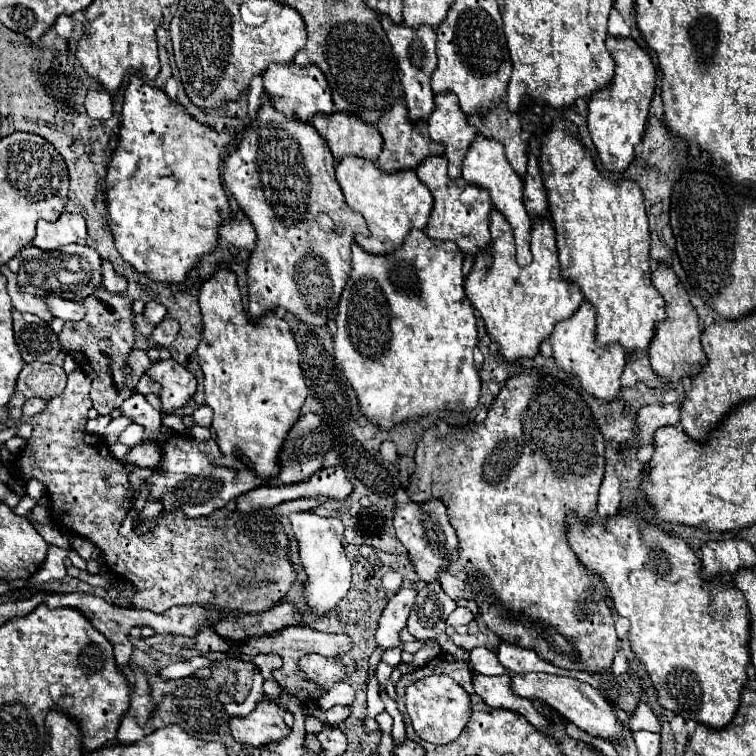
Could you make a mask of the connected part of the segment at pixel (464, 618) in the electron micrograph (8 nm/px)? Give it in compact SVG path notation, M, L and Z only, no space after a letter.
M456 607L456 609L448 615L446 625L452 625L452 627L458 627L458 625L468 625L472 619L474 619L474 617L472 617L470 609L466 609L466 607Z

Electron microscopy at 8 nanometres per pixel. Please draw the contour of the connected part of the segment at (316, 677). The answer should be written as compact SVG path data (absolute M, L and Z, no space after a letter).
M306 655L300 659L300 669L308 679L320 685L324 691L332 687L332 683L344 679L344 665L338 659L322 657L322 655Z

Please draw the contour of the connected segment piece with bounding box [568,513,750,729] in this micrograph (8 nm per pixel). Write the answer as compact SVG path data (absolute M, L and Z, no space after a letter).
M626 513L626 515L616 515L604 523L598 523L598 521L592 521L590 525L582 525L576 517L568 515L568 525L570 525L570 531L568 531L568 541L570 541L570 547L572 551L576 553L576 557L586 565L586 569L594 571L596 575L600 575L604 581L606 581L606 587L610 589L610 597L614 601L614 609L620 617L626 617L630 619L630 631L628 631L628 639L630 639L630 645L632 645L632 651L636 655L636 659L642 663L642 667L646 669L650 681L652 681L652 687L656 689L656 701L664 707L664 709L670 709L678 715L682 715L684 719L692 719L700 725L706 725L710 729L724 729L736 715L738 707L740 707L740 697L742 697L742 689L746 687L746 681L748 681L748 673L746 669L750 667L750 611L746 607L746 601L744 601L744 595L734 587L734 585L720 585L720 581L710 581L710 583L704 583L700 571L702 571L702 563L700 559L696 557L696 553L682 541L682 539L676 539L672 535L668 535L666 531L662 531L660 527L648 527L644 525L644 521L634 515L634 513Z

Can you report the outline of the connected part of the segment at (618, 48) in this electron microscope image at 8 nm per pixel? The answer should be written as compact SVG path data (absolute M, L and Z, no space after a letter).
M608 37L606 49L614 57L614 81L608 89L594 93L588 103L588 131L598 149L598 157L606 171L622 173L634 159L634 145L644 135L650 101L656 89L656 69L650 55L636 45L634 39Z

